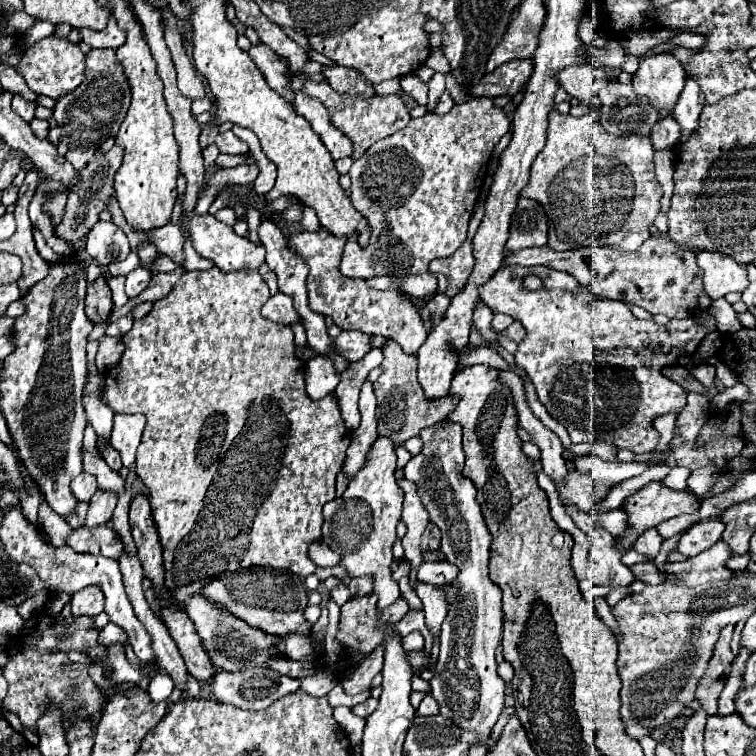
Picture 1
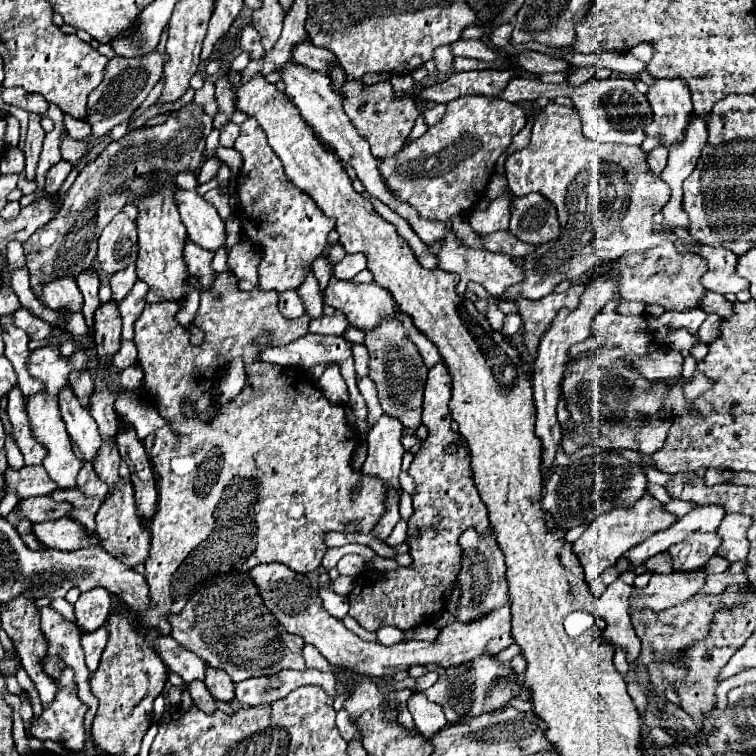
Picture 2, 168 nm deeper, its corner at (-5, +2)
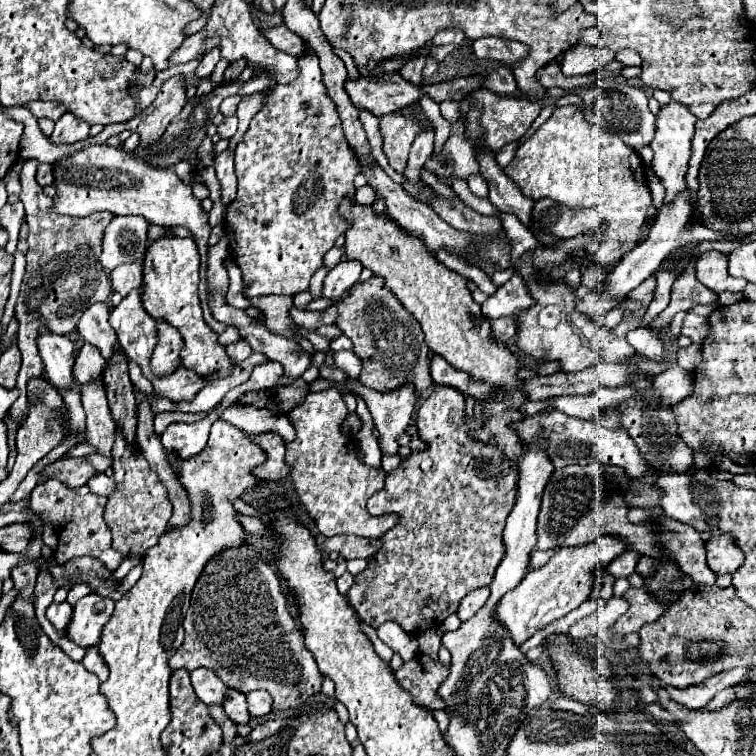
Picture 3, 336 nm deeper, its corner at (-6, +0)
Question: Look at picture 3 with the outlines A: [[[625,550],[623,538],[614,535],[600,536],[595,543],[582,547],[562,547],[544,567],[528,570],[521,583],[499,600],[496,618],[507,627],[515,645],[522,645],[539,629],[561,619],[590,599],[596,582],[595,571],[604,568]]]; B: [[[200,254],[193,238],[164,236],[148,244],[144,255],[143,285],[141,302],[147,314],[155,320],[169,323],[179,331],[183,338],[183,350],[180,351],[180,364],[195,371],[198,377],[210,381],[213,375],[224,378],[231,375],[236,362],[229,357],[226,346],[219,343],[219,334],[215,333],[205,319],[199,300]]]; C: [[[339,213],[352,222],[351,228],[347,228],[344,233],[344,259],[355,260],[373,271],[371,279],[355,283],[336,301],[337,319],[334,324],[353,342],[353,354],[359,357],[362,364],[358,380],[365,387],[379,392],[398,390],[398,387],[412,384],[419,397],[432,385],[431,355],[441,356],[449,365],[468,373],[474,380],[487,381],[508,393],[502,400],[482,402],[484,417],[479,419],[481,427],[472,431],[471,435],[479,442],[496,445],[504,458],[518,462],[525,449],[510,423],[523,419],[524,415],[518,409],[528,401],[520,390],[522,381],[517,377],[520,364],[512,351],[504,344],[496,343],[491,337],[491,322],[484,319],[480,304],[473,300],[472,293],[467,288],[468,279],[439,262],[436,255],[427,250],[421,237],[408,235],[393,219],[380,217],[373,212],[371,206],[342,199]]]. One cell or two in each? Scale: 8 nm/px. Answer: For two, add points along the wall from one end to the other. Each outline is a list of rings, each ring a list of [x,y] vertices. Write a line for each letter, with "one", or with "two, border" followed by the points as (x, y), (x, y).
A: one
B: one
C: two, border (373, 274), (378, 274), (384, 280), (386, 286), (420, 325), (424, 341), (432, 353)

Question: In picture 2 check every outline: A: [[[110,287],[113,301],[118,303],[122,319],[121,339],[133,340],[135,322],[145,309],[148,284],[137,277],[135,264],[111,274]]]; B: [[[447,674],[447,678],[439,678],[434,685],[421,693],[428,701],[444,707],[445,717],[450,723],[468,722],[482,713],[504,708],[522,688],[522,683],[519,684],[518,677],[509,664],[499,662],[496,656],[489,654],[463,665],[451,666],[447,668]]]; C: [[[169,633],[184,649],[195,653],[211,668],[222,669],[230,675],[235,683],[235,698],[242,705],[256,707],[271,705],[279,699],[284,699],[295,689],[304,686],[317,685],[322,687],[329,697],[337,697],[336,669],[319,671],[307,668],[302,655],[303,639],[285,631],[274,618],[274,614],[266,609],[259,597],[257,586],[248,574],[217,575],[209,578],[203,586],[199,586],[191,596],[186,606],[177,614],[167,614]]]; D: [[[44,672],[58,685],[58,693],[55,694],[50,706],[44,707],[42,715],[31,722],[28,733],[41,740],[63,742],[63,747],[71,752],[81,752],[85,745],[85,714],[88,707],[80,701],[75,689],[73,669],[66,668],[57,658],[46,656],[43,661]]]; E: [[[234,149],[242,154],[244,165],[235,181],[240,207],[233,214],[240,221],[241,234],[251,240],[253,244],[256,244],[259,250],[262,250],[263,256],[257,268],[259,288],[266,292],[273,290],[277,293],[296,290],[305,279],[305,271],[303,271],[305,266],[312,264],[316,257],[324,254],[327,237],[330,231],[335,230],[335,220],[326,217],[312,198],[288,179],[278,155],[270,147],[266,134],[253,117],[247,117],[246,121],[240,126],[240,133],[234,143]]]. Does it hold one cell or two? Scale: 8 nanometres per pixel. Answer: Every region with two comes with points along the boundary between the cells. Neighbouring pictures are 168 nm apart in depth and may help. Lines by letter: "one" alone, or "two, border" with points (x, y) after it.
A: two, border (138, 277), (127, 295), (118, 303)
B: one
C: two, border (306, 668), (281, 668), (275, 673), (252, 676), (239, 680), (235, 684)
D: one
E: one

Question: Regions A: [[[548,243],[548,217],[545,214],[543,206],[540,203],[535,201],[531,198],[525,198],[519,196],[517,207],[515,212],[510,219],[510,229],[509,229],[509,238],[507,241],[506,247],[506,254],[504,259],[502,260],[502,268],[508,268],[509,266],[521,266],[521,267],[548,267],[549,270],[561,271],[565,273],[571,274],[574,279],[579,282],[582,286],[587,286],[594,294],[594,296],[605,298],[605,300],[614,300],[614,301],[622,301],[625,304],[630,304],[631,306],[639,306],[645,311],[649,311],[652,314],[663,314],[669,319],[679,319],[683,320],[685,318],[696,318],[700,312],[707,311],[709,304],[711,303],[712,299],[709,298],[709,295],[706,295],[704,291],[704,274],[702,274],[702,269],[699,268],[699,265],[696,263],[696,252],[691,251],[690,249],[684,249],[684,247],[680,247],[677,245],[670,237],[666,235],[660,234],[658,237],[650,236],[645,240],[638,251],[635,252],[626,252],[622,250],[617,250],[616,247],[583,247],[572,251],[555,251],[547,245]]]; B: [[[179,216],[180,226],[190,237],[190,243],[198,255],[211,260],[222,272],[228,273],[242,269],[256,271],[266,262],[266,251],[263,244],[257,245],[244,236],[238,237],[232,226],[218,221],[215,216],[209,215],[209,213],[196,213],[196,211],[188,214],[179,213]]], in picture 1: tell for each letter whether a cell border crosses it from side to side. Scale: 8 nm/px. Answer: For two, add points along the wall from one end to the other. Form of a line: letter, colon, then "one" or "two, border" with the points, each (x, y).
A: two, border (546, 244), (526, 247), (506, 252)
B: one

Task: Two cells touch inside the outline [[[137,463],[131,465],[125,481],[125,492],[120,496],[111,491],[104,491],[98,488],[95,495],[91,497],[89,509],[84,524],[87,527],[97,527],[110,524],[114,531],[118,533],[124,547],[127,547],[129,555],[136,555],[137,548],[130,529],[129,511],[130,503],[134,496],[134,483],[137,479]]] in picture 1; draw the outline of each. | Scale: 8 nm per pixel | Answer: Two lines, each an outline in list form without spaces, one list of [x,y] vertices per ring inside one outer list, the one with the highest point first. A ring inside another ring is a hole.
[[[137,463],[131,465],[129,469],[129,473],[127,477],[124,478],[125,481],[125,492],[123,492],[117,499],[117,505],[115,505],[115,509],[113,510],[112,519],[110,519],[110,525],[113,530],[118,533],[124,547],[127,547],[127,551],[129,551],[129,555],[136,555],[137,548],[135,545],[135,540],[133,540],[133,536],[130,529],[129,524],[129,511],[130,511],[130,503],[133,500],[134,496],[134,483],[137,479]]]
[[[98,488],[98,491],[88,502],[89,509],[84,524],[87,527],[109,524],[115,505],[117,505],[117,499],[117,494]]]

